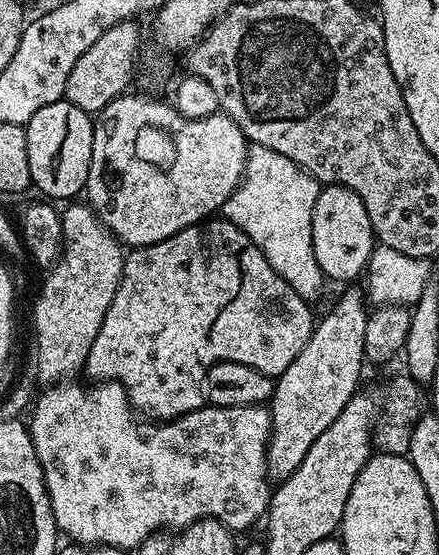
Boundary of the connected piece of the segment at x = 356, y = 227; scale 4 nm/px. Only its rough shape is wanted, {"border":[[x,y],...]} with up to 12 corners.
{"border":[[322,186],[311,237],[326,280],[358,278],[375,246],[359,193]]}

